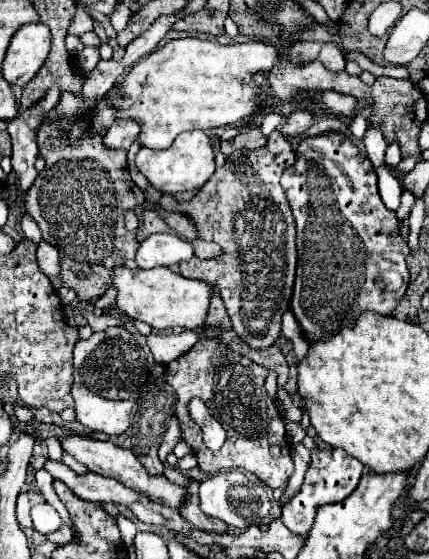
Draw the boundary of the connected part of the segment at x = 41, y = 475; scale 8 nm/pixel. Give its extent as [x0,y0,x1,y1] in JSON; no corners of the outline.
[35,468,78,537]

